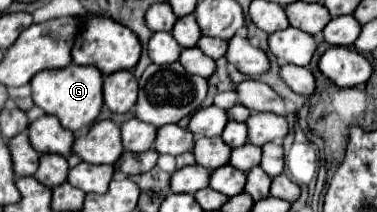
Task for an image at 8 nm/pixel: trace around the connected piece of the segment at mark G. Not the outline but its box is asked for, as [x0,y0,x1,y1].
[32,63,102,131]

